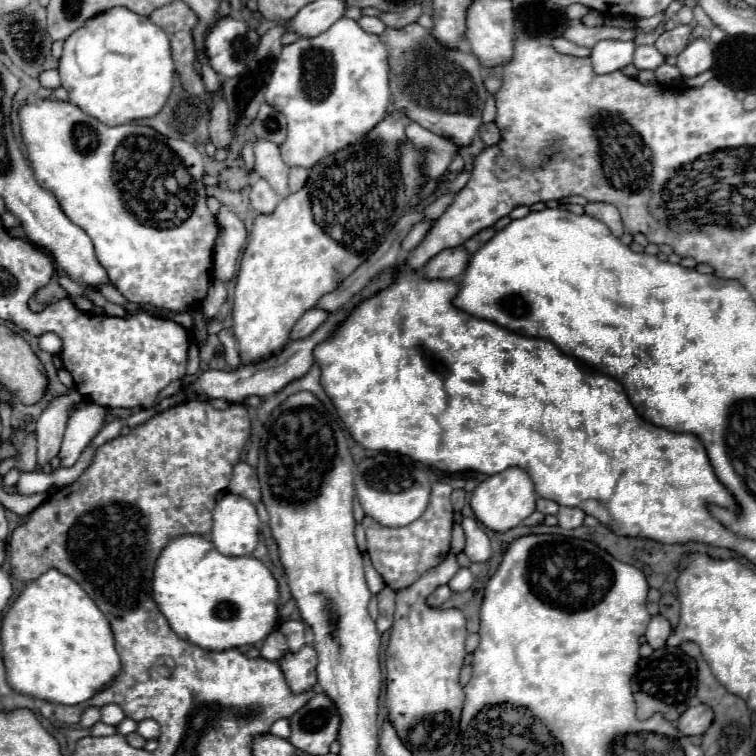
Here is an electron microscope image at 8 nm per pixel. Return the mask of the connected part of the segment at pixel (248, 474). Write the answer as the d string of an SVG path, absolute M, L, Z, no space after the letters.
M240 461L234 467L228 491L230 493L238 493L240 497L244 497L244 499L248 499L252 503L258 503L260 501L260 483L258 483L256 471L248 463Z

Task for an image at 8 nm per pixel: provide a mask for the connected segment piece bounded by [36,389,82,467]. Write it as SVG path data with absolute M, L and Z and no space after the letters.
M72 389L68 395L50 403L50 407L36 421L36 439L38 439L36 463L38 467L44 467L52 457L58 455L70 409L72 405L80 401L82 401L82 395Z

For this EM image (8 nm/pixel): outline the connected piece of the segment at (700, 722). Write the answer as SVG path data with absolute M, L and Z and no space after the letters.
M708 705L688 707L678 719L678 731L684 735L702 735L714 719L714 713Z

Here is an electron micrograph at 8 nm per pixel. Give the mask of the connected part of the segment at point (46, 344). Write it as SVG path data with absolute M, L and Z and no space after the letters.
M44 333L40 337L40 347L52 355L60 353L62 351L62 339L56 335L56 333Z

